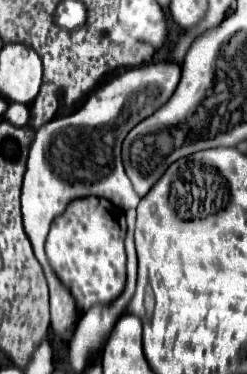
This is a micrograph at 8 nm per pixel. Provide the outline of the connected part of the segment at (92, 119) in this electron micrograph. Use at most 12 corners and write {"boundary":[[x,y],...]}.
{"boundary":[[180,66],[130,68],[34,134],[22,226],[50,288],[50,328],[78,310],[44,252],[70,202],[138,206],[120,146],[168,102]]}

